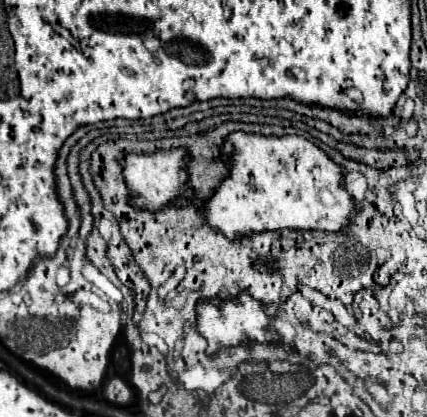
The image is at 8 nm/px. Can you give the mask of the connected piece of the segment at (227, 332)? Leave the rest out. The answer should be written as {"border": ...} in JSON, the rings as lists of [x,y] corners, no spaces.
{"border":[[[247,292],[239,296],[239,302],[225,302],[221,308],[213,302],[199,302],[197,304],[197,324],[201,336],[207,338],[207,354],[215,354],[221,346],[235,346],[245,344],[247,340],[259,340],[259,342],[271,342],[277,340],[277,334],[273,332],[273,318],[269,318],[261,304],[253,300]]]}

